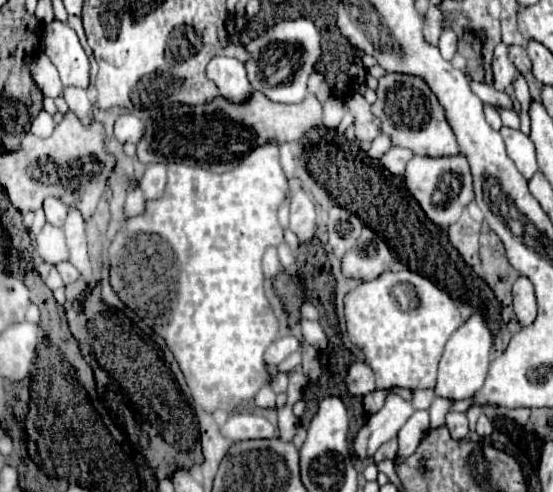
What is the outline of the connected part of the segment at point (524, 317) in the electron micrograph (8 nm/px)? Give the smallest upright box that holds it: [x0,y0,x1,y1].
[512,277,536,325]

